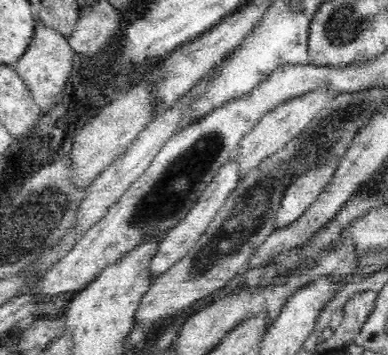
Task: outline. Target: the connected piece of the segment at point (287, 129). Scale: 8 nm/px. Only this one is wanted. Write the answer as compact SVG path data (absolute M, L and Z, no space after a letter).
M317 88L311 94L303 94L303 96L290 98L288 101L277 105L273 110L270 110L257 124L241 139L241 143L237 152L239 165L239 181L244 179L244 176L249 174L252 168L259 165L265 158L269 158L282 150L293 138L301 134L310 122L323 110L329 106L333 100L330 94L330 88Z

